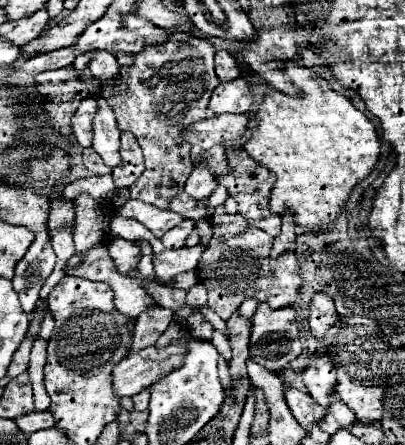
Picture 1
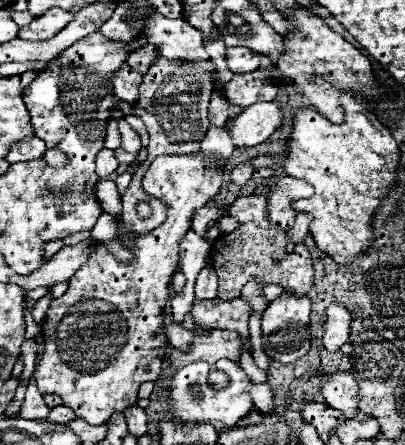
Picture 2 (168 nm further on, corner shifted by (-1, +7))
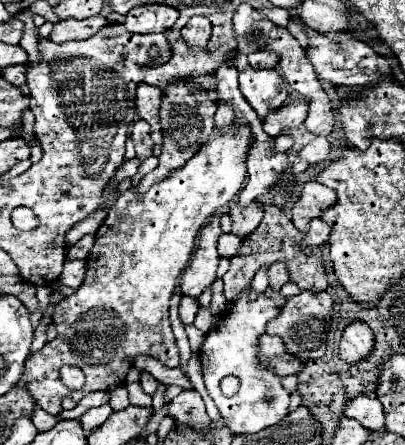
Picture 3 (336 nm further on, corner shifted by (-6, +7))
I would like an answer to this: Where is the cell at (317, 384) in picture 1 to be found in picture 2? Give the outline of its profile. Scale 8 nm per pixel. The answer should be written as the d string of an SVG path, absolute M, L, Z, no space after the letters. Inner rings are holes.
M336 372L322 386L322 396L326 404L340 410L346 418L358 414L358 382L352 374Z

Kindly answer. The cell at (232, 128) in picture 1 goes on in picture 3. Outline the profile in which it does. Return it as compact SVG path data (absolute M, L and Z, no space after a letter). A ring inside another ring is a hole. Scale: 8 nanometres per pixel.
M307 100L289 102L277 110L271 110L263 120L263 130L275 138L283 132L289 132L291 128L297 128L307 118Z

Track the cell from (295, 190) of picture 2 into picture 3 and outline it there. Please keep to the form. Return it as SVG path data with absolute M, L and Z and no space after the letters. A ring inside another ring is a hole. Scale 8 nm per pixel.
M305 182L301 186L299 198L289 210L295 228L301 232L307 232L309 220L317 218L321 208L327 208L327 204L333 204L333 202L335 202L335 192L331 192L331 188L319 182Z

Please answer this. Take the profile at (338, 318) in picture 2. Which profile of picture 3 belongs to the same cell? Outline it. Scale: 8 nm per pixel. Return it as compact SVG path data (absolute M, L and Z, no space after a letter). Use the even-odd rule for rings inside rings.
M349 322L343 330L341 342L339 342L339 358L343 362L355 364L361 358L365 358L375 346L375 338L371 328L365 322Z

